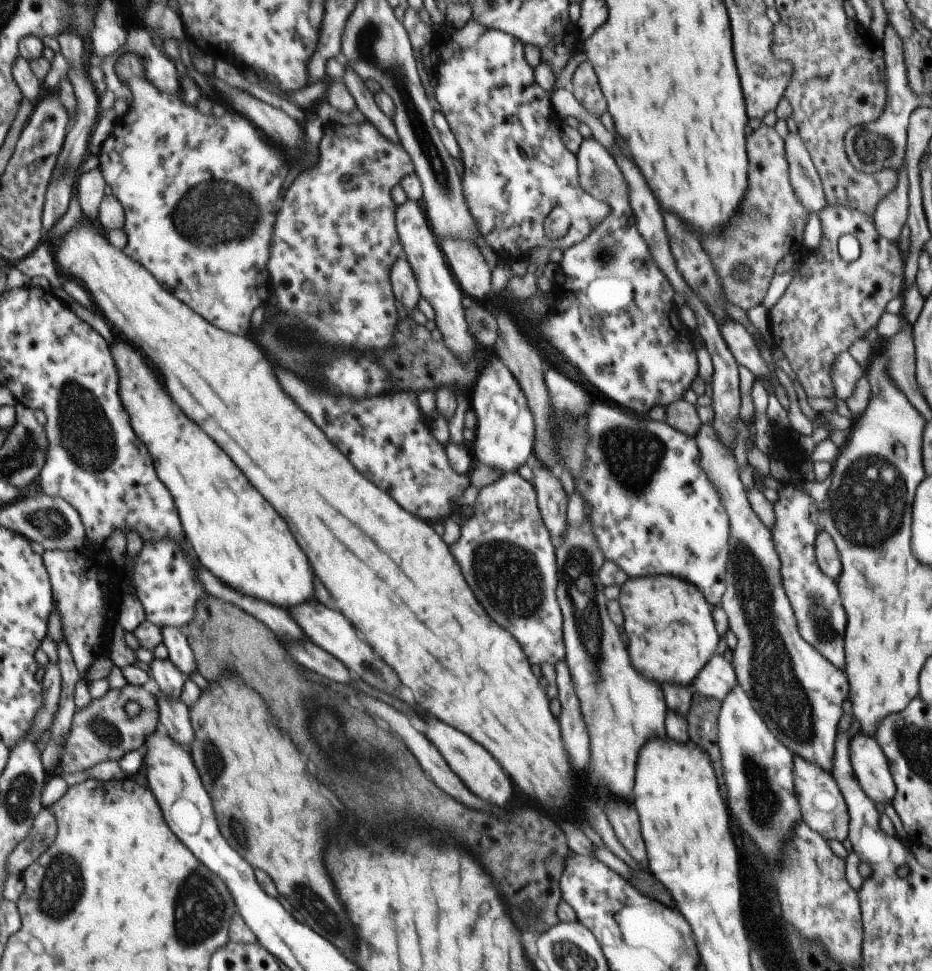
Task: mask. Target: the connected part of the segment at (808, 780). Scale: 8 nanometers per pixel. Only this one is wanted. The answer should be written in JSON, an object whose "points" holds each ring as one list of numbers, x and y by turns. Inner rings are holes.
{"points":[[796,753,793,754,793,777,802,820,827,841,842,843,843,840,849,838,849,812,834,777,818,765,808,763,806,759]]}

